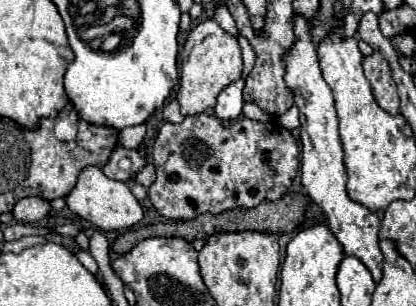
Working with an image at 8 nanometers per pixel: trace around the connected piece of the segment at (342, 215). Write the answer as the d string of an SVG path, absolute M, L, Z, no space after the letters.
M293 16L295 42L285 52L285 84L293 92L295 106L299 108L301 120L301 184L305 186L309 198L327 214L329 230L335 234L339 244L349 256L359 258L371 272L373 280L379 282L383 276L383 252L379 248L379 218L375 212L347 196L347 172L343 164L343 146L337 132L335 100L329 84L321 76L313 36L305 16Z

